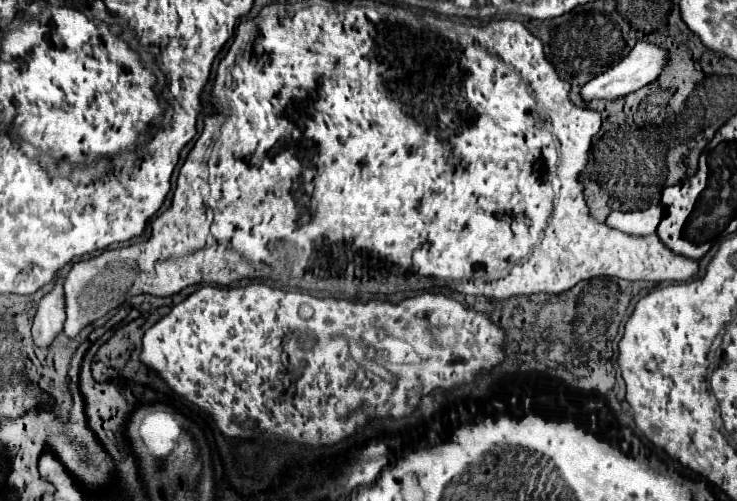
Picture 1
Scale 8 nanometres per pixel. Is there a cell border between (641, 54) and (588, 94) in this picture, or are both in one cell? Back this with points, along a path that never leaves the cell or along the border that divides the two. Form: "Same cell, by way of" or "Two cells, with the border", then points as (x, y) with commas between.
Same cell, by way of (594, 88)

